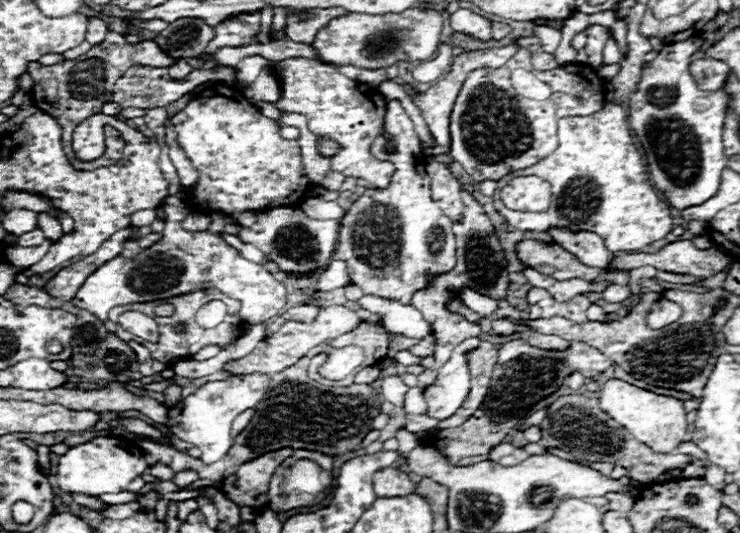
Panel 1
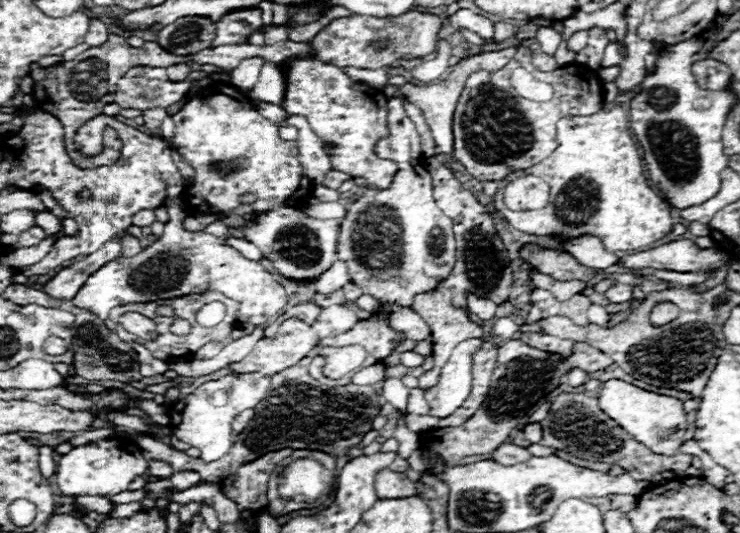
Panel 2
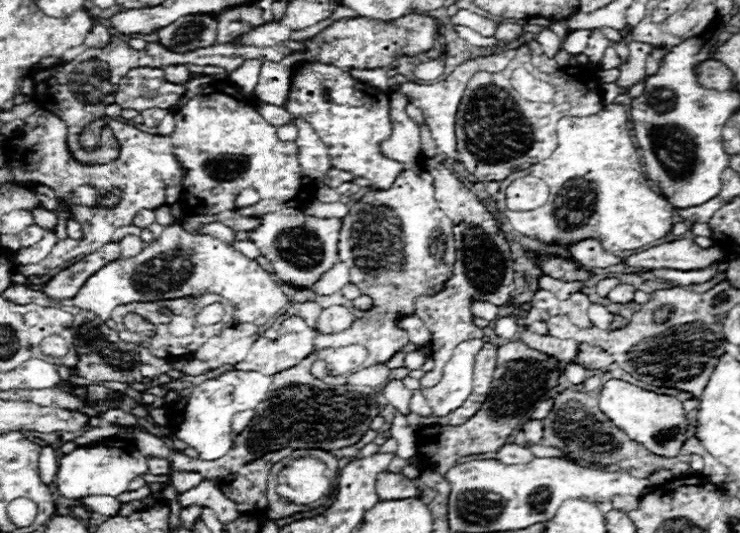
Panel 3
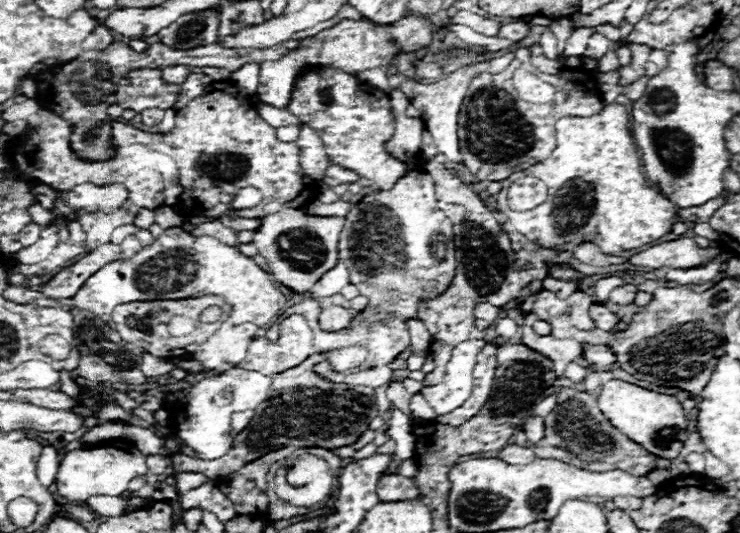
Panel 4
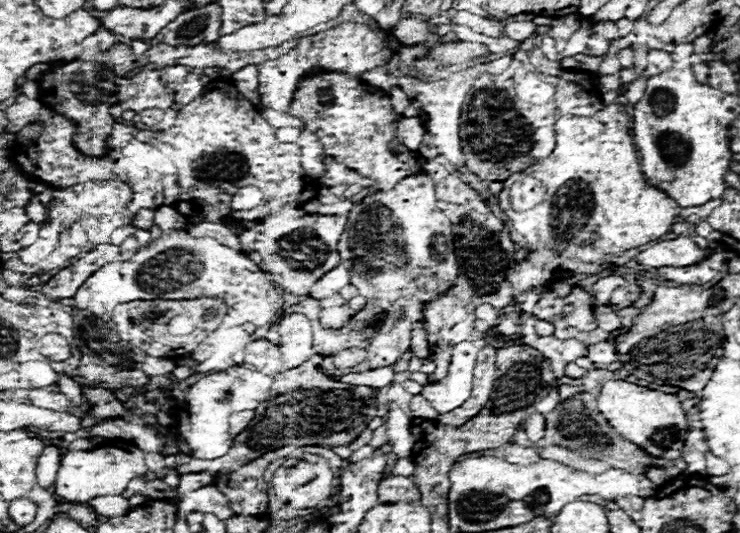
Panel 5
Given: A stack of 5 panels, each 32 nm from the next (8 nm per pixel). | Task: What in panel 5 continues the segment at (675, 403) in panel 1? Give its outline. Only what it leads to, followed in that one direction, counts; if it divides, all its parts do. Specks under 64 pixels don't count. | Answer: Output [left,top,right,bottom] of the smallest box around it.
[598,380,688,458]

